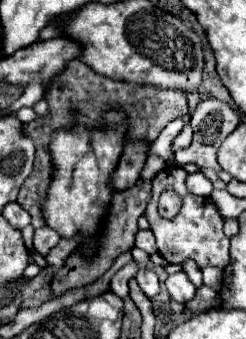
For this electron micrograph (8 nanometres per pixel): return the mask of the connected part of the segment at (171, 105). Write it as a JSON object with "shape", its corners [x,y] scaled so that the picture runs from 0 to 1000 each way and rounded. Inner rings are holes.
{"shape":[[[309,177],[268,195],[260,218],[228,224],[211,236],[211,254],[187,277],[187,301],[203,313],[195,342],[154,342],[138,360],[98,366],[98,395],[138,407],[146,425],[146,472],[138,472],[138,501],[114,519],[114,531],[89,543],[73,566],[73,602],[98,608],[98,619],[130,637],[130,667],[163,673],[179,667],[179,590],[195,572],[195,549],[211,537],[220,513],[220,484],[203,460],[203,413],[211,395],[252,383],[252,378],[293,378],[301,360],[350,366],[358,378],[398,378],[398,366],[423,366],[423,336],[447,324],[488,324],[512,336],[512,366],[520,383],[504,395],[504,425],[537,413],[593,413],[618,419],[650,395],[650,383],[715,354],[764,336],[764,295],[748,271],[699,271],[699,265],[634,265],[634,260],[569,260],[561,248],[496,248],[472,236],[439,236],[407,218],[390,218],[374,201],[358,201],[341,183]]]}

